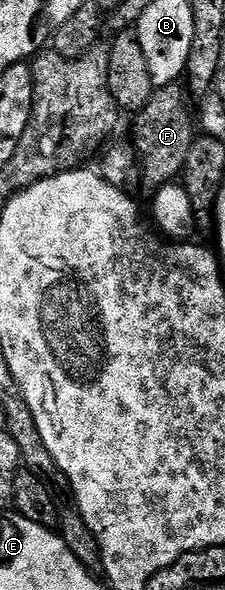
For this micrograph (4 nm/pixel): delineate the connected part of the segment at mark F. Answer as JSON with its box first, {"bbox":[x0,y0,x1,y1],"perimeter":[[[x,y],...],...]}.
{"bbox":[131,83,195,191],"perimeter":[[[174,83],[154,88],[150,102],[132,118],[134,121],[131,149],[135,154],[139,173],[141,169],[141,181],[149,191],[156,191],[164,185],[176,182],[185,172],[187,151],[191,151],[191,143],[195,140],[195,117],[189,114],[188,100],[190,101],[190,98],[184,84]]]}

